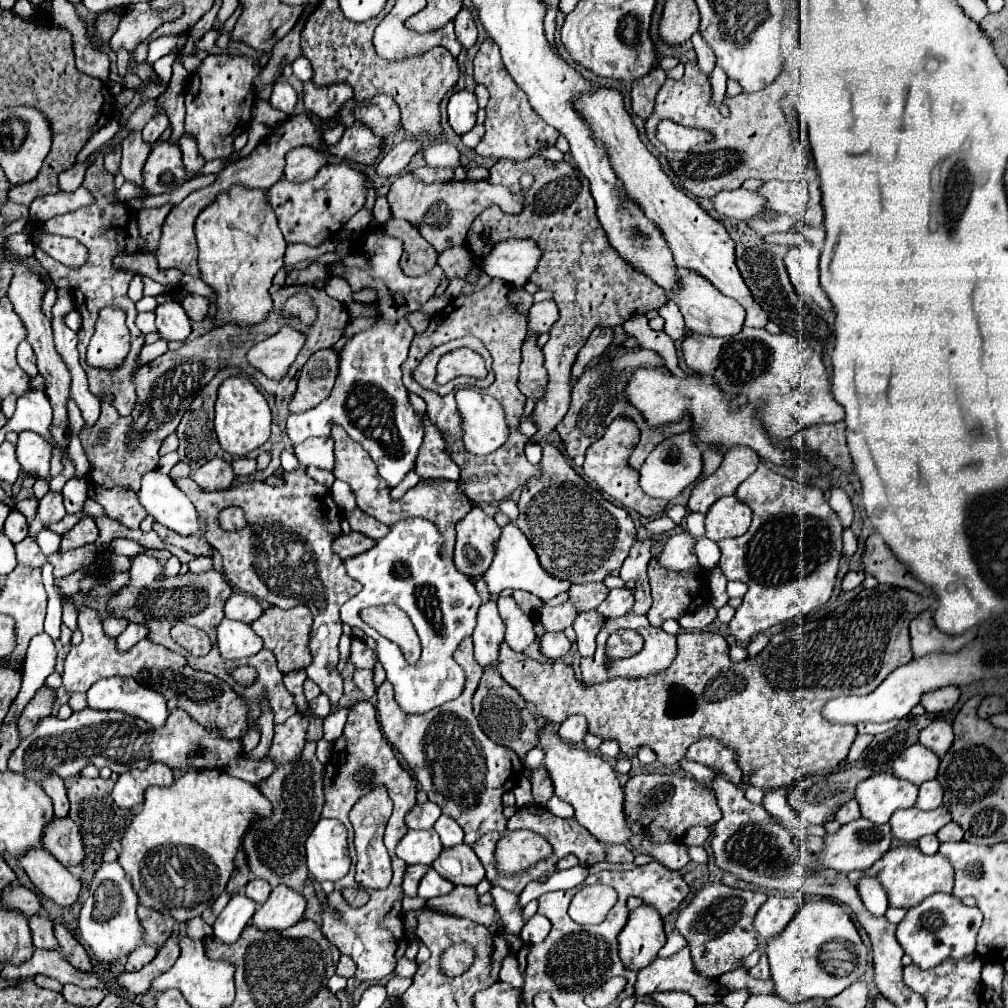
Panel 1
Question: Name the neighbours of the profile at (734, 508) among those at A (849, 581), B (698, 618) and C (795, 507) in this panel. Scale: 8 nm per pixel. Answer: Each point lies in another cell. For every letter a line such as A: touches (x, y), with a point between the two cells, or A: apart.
A: apart
B: apart
C: touches (750, 522)

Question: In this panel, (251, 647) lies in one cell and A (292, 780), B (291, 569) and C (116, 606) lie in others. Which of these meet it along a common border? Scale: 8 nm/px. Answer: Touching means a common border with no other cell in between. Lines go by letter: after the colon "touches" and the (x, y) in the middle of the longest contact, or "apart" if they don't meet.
A: apart
B: apart
C: touches (215, 630)

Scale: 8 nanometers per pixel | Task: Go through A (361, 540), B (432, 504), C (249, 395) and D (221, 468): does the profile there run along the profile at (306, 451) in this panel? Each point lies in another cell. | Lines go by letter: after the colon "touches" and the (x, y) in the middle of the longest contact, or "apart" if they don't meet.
A: apart
B: touches (334, 451)
C: apart
D: apart

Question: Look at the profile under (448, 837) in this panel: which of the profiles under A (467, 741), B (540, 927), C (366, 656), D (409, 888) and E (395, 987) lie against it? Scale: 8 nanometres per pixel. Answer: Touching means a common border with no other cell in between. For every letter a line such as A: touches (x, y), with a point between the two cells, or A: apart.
A: touches (458, 824)
B: apart
C: apart
D: apart
E: apart

